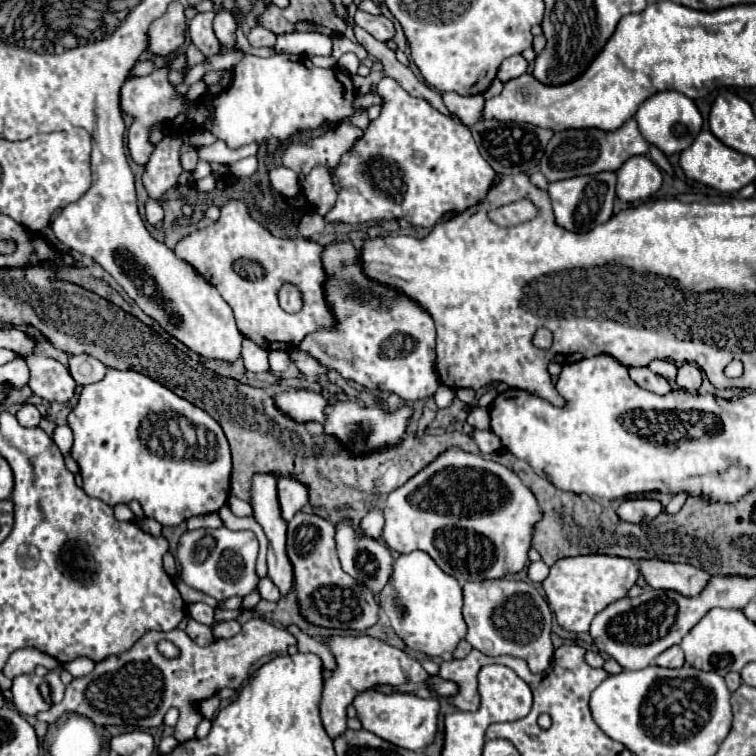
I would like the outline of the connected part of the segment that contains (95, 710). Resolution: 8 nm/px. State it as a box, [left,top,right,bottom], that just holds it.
[36,618,296,742]

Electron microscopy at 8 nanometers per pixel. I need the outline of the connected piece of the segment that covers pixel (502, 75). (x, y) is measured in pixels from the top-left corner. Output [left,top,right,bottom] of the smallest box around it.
[498,54,528,82]

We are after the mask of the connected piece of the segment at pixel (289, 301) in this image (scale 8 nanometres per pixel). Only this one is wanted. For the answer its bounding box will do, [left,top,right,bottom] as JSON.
[278,282,302,312]

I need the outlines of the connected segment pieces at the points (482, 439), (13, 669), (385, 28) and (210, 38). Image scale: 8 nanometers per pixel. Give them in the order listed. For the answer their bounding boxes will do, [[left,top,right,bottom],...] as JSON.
[[472,430,502,454],[2,648,60,678],[354,10,394,42],[188,10,220,58]]

